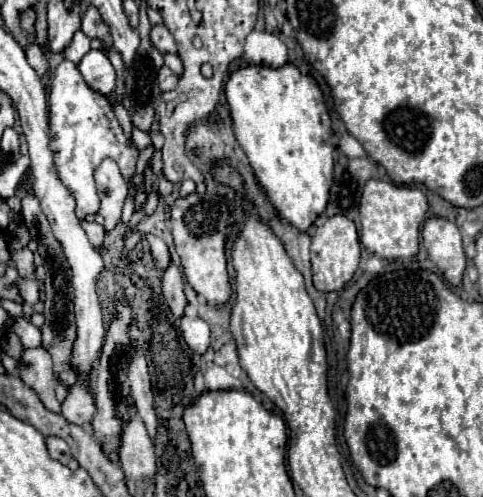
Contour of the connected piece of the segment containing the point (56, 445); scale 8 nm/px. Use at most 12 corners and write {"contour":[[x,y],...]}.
{"contour":[[47,436],[45,444],[53,460],[67,466],[73,458],[67,442]]}

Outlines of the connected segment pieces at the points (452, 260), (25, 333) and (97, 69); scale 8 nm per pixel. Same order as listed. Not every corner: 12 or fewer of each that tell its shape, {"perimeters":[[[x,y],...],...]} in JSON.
{"perimeters":[[[433,216],[421,236],[447,282],[459,286],[465,252],[459,228]],[[9,317],[6,330],[24,348],[41,345],[41,331],[23,317]],[[89,50],[77,68],[105,96],[117,74],[103,50]]]}

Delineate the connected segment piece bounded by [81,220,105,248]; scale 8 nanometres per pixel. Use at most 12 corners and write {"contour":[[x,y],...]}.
{"contour":[[81,220],[81,228],[99,248],[105,228],[97,222]]}

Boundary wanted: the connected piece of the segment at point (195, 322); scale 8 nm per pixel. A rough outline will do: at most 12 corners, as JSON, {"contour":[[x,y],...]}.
{"contour":[[183,314],[181,334],[195,354],[211,342],[209,326],[201,318]]}

